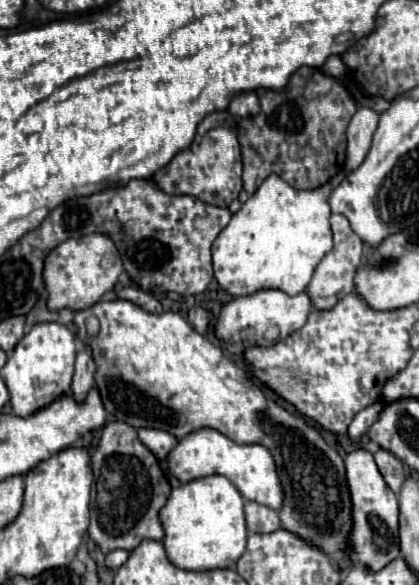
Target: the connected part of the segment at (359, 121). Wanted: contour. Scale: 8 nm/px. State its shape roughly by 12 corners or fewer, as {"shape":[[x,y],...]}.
{"shape":[[360,107],[348,125],[346,169],[364,161],[380,115]]}

